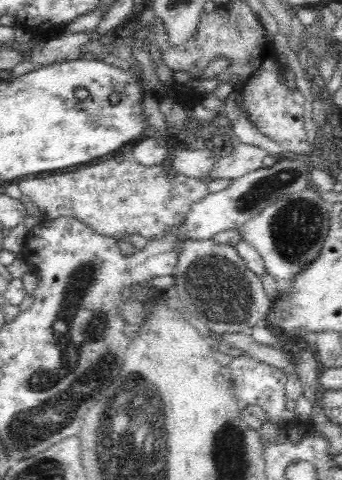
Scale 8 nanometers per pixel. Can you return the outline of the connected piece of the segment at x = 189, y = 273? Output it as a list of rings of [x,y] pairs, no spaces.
[[[184,240],[178,250],[176,270],[174,271],[175,287],[178,290],[179,302],[189,314],[204,322],[212,332],[248,333],[250,328],[258,321],[265,320],[272,308],[270,298],[262,288],[262,279],[248,268],[242,257],[238,255],[235,247],[229,244],[216,244],[208,240]]]

